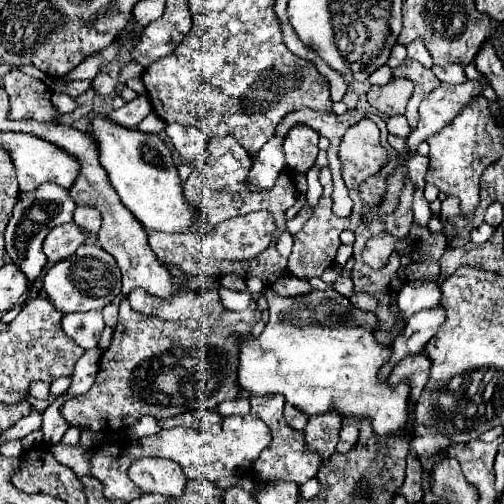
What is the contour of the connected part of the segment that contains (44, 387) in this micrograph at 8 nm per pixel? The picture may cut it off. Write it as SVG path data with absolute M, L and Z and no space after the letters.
M35 381L30 385L29 395L40 400L48 398L50 393L50 384L43 381Z

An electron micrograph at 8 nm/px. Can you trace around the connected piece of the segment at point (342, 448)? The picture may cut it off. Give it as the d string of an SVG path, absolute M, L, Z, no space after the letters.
M344 423L342 425L340 441L338 441L338 447L336 447L338 453L346 453L346 451L352 449L352 445L358 439L358 429L360 429L360 425L356 425L356 423Z

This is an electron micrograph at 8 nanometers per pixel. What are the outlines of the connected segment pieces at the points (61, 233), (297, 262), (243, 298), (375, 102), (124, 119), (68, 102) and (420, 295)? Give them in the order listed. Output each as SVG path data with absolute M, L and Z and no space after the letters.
M66 223L66 225L58 225L54 227L46 241L44 241L44 255L48 257L48 261L62 261L68 259L70 255L74 255L74 251L86 241L86 233L76 225L76 223Z
M322 167L320 169L320 183L324 187L324 193L318 201L318 213L316 213L316 207L314 207L314 215L312 219L304 225L304 229L294 235L294 249L290 253L290 261L288 261L288 273L294 275L294 277L300 277L300 279L310 279L310 277L320 277L324 273L324 269L332 267L334 265L334 257L336 257L336 249L340 247L340 233L344 229L350 229L354 231L358 225L360 225L360 219L362 219L362 209L364 209L364 203L354 203L354 211L350 217L344 217L344 219L338 219L334 213L332 213L332 175L330 175L330 169L328 167Z
M220 287L220 297L222 297L222 303L232 309L232 311L242 311L242 309L248 309L248 305L252 303L252 291L250 289L244 289L244 291L232 291L232 289L226 289L226 287Z
M392 79L388 85L382 87L372 85L366 99L382 115L394 117L394 115L404 115L412 91L414 91L414 83L410 79Z
M142 95L142 97L136 97L134 101L126 103L124 107L114 109L114 111L108 115L108 119L110 119L112 123L120 125L120 127L136 129L136 127L140 125L140 121L142 121L148 113L152 113L152 107L150 107L148 97Z
M62 93L52 95L52 105L60 113L70 113L70 111L76 109L76 101L72 97L68 97L68 95L62 95Z
M406 283L400 289L400 301L398 301L398 327L404 327L406 321L426 309L426 307L436 307L440 303L440 287L434 287L434 283Z

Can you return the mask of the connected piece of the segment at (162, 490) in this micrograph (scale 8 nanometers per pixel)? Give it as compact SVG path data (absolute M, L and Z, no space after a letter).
M140 457L130 469L128 477L142 489L142 493L160 493L164 497L182 495L186 477L178 463L162 457Z

